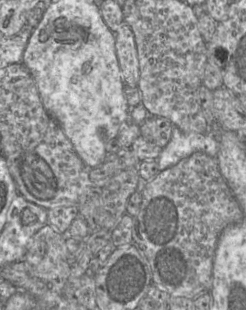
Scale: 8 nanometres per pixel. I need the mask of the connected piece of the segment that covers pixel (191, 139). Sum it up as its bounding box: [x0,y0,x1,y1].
[155,125,219,172]

